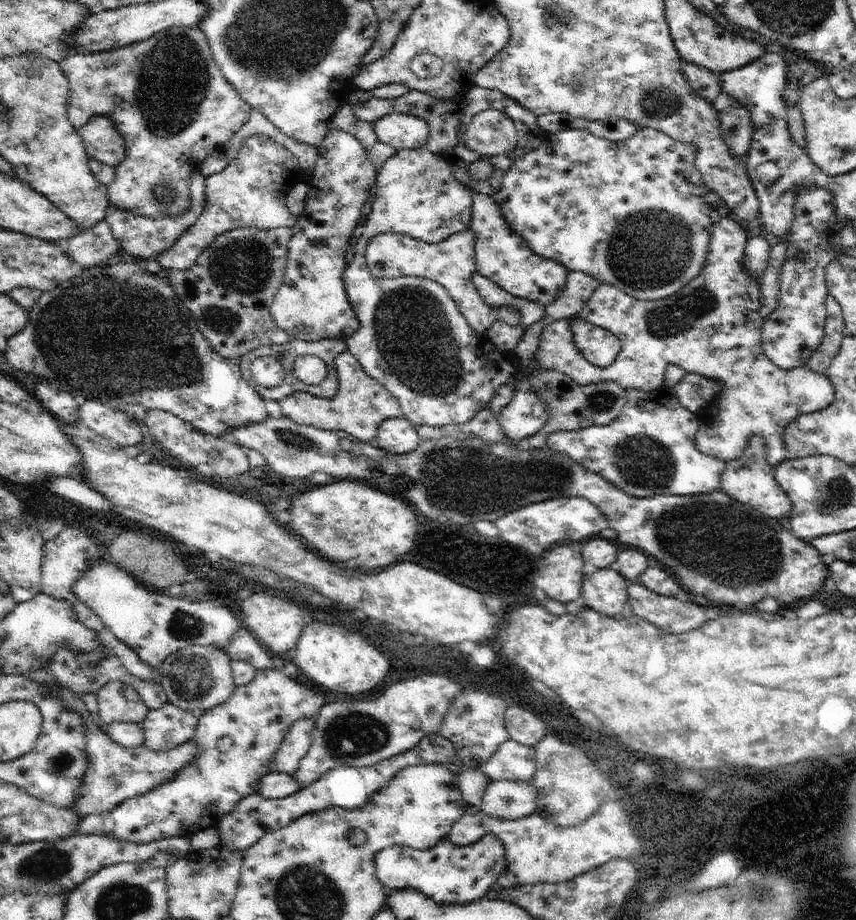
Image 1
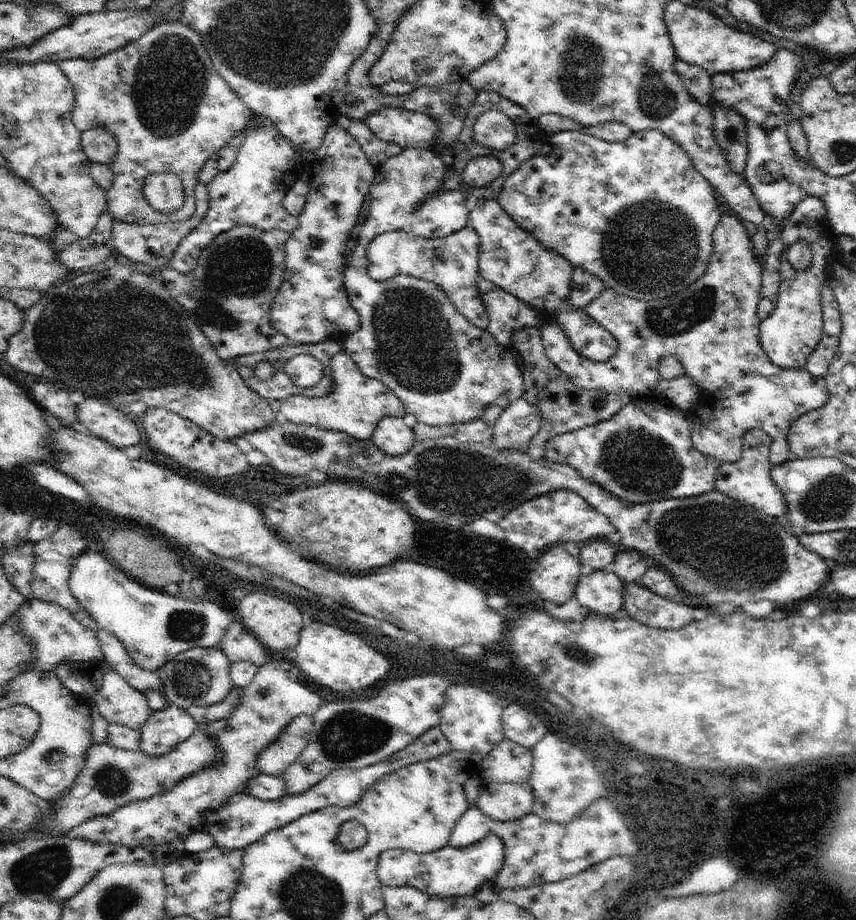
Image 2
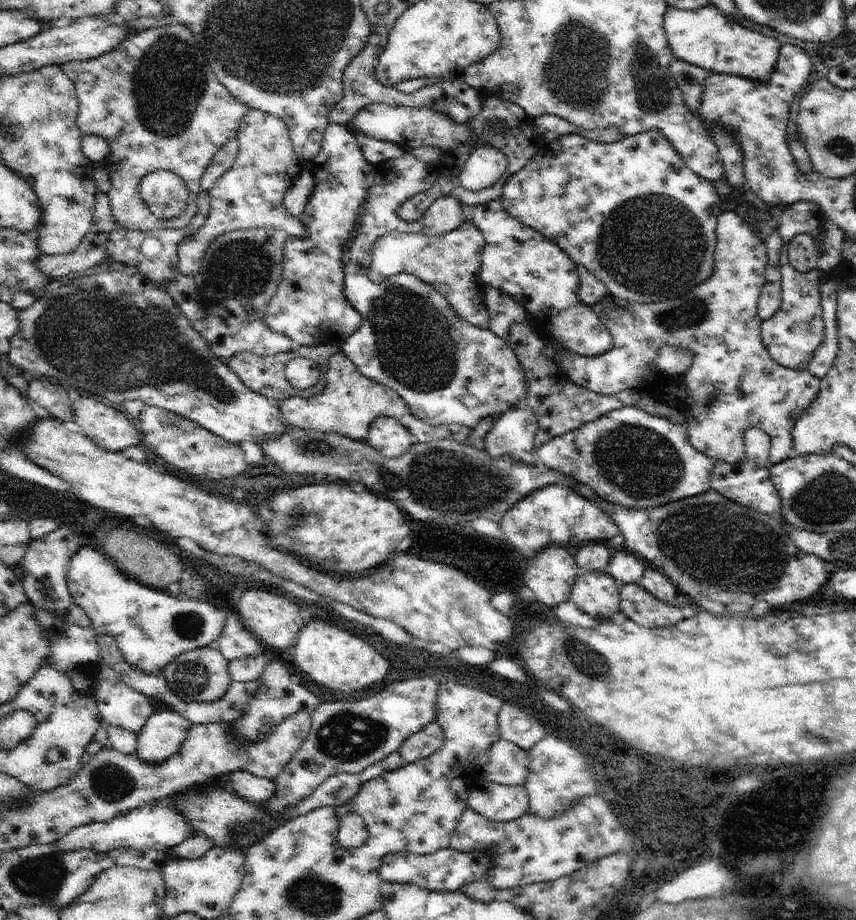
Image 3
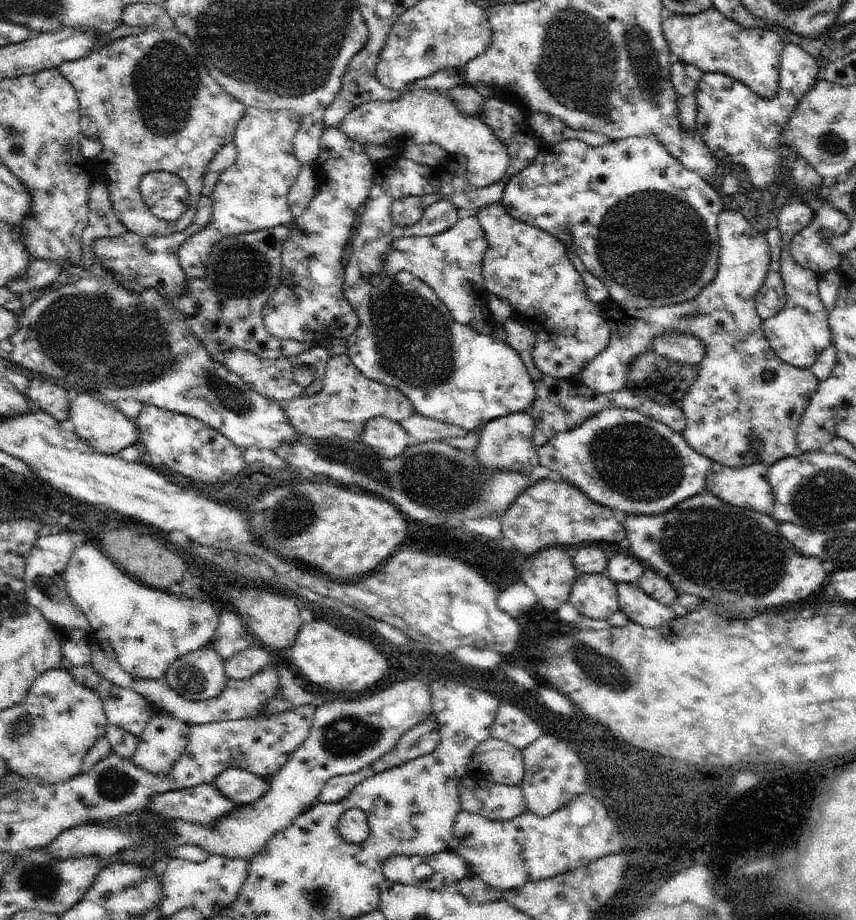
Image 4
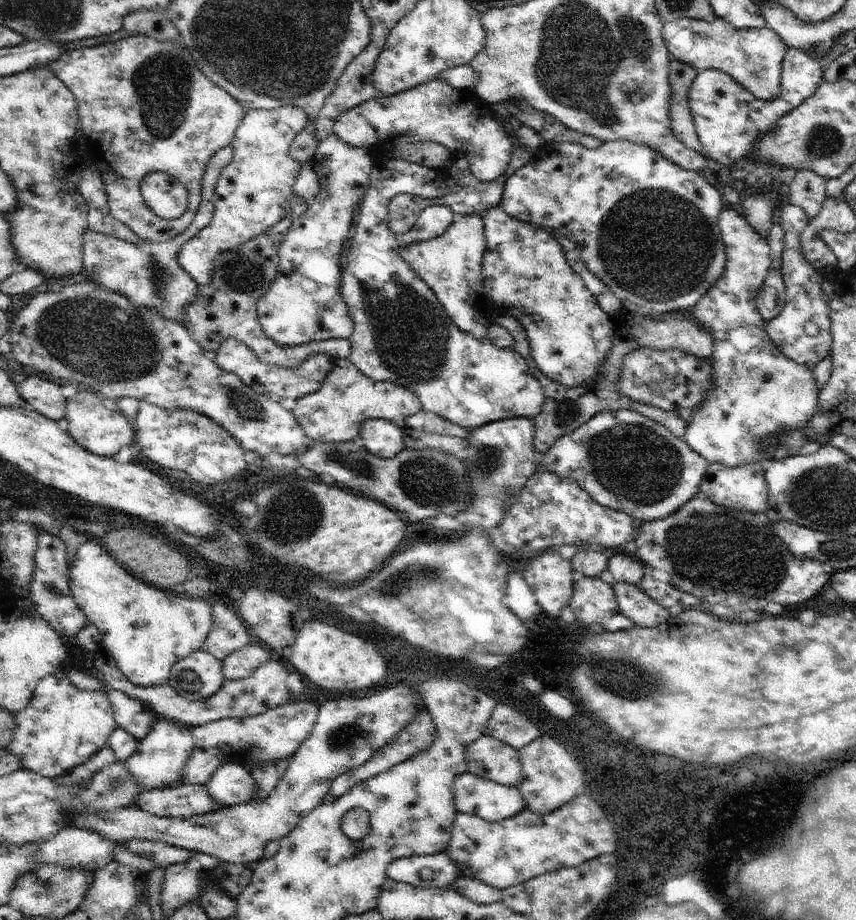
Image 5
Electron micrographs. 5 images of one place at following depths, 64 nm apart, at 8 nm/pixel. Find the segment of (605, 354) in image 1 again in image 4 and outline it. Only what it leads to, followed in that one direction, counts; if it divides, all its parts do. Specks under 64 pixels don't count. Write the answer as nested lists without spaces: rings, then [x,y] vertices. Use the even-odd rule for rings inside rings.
[[[501,202],[497,204],[485,204],[477,210],[475,214],[487,248],[483,252],[483,262],[481,262],[481,278],[483,278],[483,288],[487,294],[493,294],[501,300],[507,300],[513,308],[511,318],[521,322],[525,328],[529,328],[535,334],[535,344],[533,344],[533,366],[541,370],[541,374],[547,374],[551,378],[565,380],[577,380],[577,374],[583,370],[585,364],[589,364],[597,354],[605,352],[611,340],[611,332],[601,318],[601,306],[593,304],[587,294],[585,294],[585,284],[577,270],[571,266],[567,258],[567,248],[559,244],[553,236],[549,236],[543,230],[531,228],[527,224],[517,222],[511,218],[503,208]]]

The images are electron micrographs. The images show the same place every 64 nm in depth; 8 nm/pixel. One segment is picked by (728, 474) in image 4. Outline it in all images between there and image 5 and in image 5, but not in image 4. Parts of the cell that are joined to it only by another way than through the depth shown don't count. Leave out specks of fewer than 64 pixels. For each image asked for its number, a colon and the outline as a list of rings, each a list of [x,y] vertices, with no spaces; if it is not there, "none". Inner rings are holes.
5: [[[711,464],[705,472],[705,478],[699,482],[699,492],[695,494],[701,500],[709,500],[721,508],[735,510],[735,512],[751,512],[751,514],[765,514],[767,510],[767,484],[765,484],[765,466],[763,464],[745,464],[745,466],[725,466],[725,464]]]

